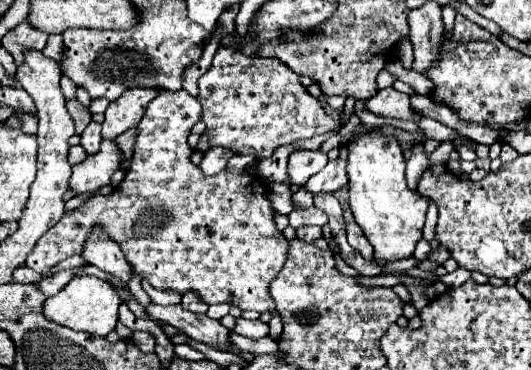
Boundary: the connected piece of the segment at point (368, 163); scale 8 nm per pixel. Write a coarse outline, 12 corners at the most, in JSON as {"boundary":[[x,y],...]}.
{"boundary":[[348,141],[348,195],[378,263],[404,259],[428,203],[400,141]]}

